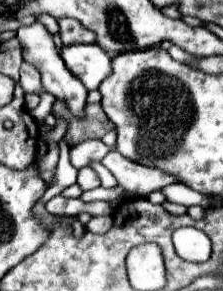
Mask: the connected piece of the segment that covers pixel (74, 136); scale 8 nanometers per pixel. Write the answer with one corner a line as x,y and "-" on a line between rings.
55,101
53,105
53,113
59,119
67,121
67,133
65,133
65,143
81,143
85,139
101,139
107,131
111,131
115,125
111,125
111,121
107,119
107,127
105,127
105,113
101,109
101,105
85,105
85,115
83,117
75,117
65,101

